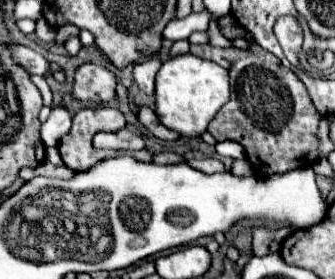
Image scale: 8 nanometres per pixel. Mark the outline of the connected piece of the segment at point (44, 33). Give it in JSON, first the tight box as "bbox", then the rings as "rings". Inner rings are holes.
{"bbox":[36,19,57,41],"rings":[[[38,19],[38,23],[36,23],[36,37],[38,39],[42,39],[42,41],[54,41],[57,30],[55,28],[50,27],[44,19]]]}

